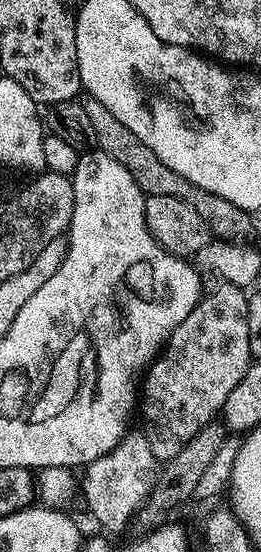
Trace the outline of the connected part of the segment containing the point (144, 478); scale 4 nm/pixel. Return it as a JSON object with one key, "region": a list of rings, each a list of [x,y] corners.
{"region":[[[126,432],[107,455],[96,457],[90,465],[84,466],[85,482],[81,481],[79,485],[80,492],[85,492],[86,507],[103,528],[110,529],[105,530],[110,534],[131,525],[159,480],[159,462],[151,455],[144,432],[133,432]]]}

